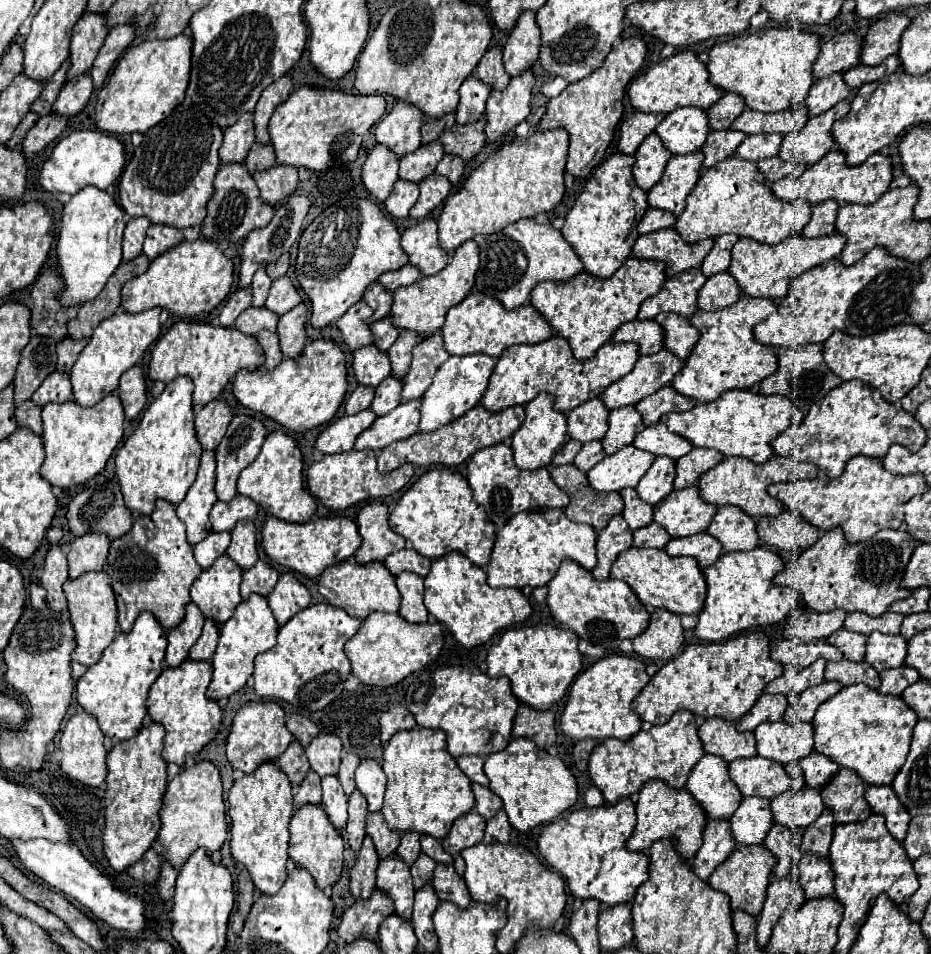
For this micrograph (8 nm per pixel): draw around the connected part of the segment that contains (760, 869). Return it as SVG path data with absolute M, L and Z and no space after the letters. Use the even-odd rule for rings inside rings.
M752 846L752 850L734 850L728 856L728 860L714 870L714 874L708 880L708 886L730 896L732 910L742 910L758 918L766 898L766 888L770 884L770 870L772 870L772 854L768 854L764 846Z

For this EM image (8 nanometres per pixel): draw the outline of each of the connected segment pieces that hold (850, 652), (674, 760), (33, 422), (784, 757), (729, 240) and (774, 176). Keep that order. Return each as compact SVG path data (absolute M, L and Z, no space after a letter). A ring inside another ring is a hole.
M840 628L840 630L836 630L836 634L828 636L826 642L836 646L844 654L846 660L852 660L852 662L862 662L864 660L866 636L862 636L862 634L852 634L852 632Z
M680 710L670 722L640 730L628 742L610 738L598 744L590 756L588 772L594 786L602 792L606 804L616 804L618 800L636 794L650 780L662 780L676 790L684 788L690 770L698 764L702 756L704 750L700 746L696 718L688 710Z
M32 400L20 404L16 408L16 420L18 420L18 426L20 428L28 428L32 430L34 434L42 434L42 418L40 418L40 408L38 406L32 406Z
M764 722L754 730L754 738L758 756L780 764L802 760L814 750L812 724L804 722Z
M724 234L724 236L716 238L712 250L708 252L708 256L704 258L704 262L700 266L702 274L712 276L712 274L724 272L728 268L728 262L730 262L730 250L736 242L738 242L736 234Z
M772 156L772 158L760 160L760 162L758 162L758 170L764 174L764 178L766 178L766 182L768 182L766 186L772 186L776 180L780 180L780 178L792 174L792 172L796 170L796 164L784 162L782 158Z

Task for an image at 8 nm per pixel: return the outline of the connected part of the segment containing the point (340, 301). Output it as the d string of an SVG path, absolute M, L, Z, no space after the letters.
M344 198L326 208L302 232L294 268L296 280L312 304L312 328L324 328L336 322L362 298L368 284L376 282L388 270L402 268L406 262L394 222L370 198Z

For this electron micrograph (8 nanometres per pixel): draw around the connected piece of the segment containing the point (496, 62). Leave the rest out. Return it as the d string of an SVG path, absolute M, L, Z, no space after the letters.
M490 48L482 56L482 60L480 60L478 68L476 68L478 80L492 86L492 90L504 90L508 86L508 82L510 82L508 74L504 70L504 62L502 62L500 54L502 54L500 48Z

